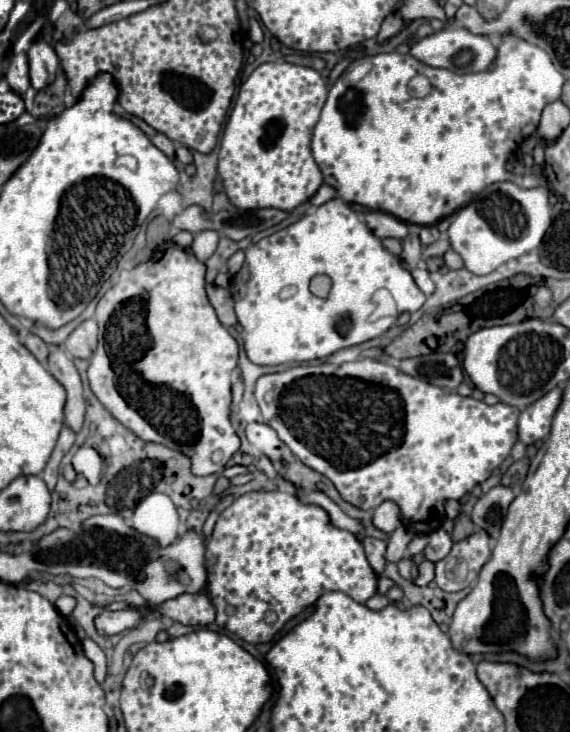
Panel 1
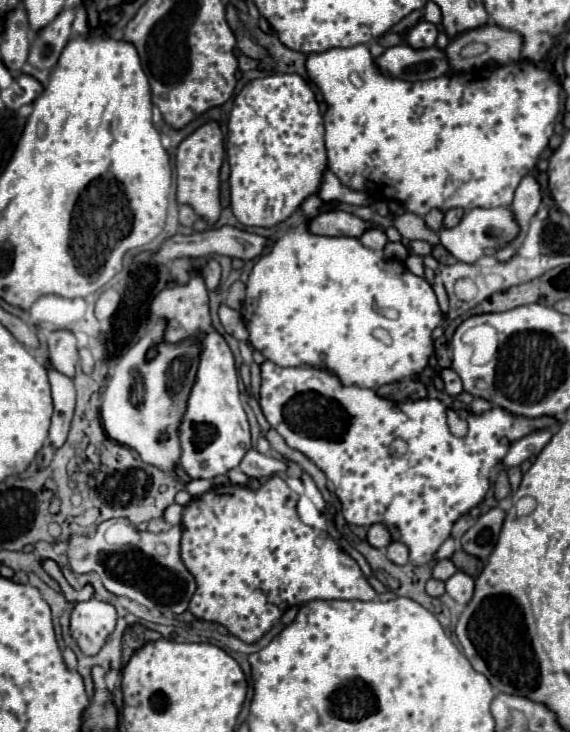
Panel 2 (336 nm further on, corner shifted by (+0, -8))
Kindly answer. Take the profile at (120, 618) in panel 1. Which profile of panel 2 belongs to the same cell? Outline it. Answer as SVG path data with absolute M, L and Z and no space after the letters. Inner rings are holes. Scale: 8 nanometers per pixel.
M104 600L76 602L70 614L70 634L86 656L98 654L116 626L116 608Z

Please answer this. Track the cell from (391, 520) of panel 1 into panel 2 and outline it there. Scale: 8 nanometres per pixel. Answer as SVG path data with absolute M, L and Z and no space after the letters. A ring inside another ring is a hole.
M372 524L368 528L368 544L374 548L386 548L392 542L390 532L382 524Z

